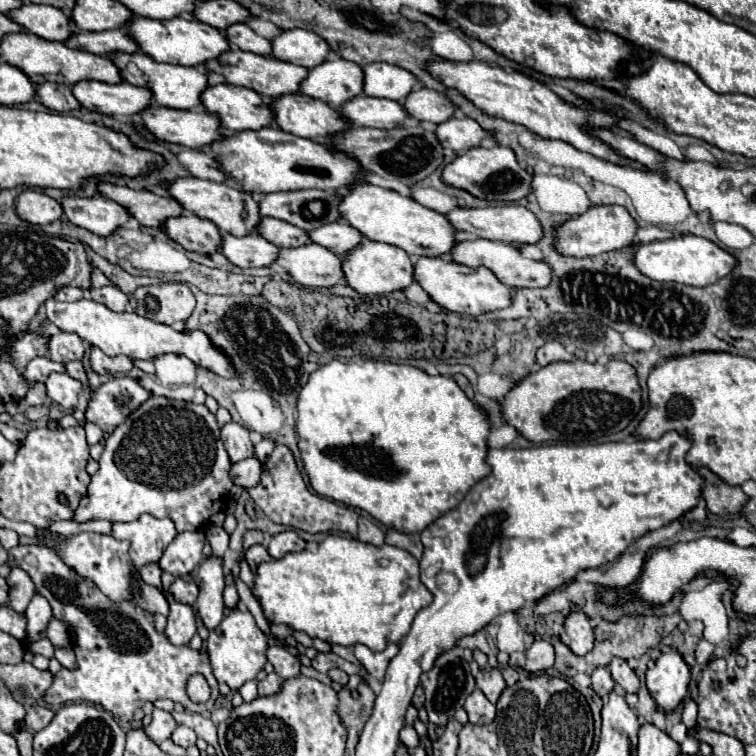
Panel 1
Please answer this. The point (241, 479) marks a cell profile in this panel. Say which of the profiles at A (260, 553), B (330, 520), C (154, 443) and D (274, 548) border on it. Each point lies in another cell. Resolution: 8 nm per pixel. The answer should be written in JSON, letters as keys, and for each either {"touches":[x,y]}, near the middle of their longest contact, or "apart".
{"A":"apart","B":{"touches":[259,480]},"C":{"touches":[229,475]},"D":"apart"}

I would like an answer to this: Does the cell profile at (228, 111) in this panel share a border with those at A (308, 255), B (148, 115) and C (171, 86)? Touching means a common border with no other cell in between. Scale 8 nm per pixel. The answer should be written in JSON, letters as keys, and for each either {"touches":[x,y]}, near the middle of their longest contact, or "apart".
{"A":"apart","B":{"touches":[213,115]},"C":{"touches":[199,96]}}

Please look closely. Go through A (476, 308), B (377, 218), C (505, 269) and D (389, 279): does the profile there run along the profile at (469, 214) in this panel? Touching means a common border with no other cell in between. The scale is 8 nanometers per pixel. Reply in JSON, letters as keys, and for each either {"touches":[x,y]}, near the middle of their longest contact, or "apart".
{"A":"apart","B":{"touches":[450,223]},"C":{"touches":[489,239]},"D":"apart"}

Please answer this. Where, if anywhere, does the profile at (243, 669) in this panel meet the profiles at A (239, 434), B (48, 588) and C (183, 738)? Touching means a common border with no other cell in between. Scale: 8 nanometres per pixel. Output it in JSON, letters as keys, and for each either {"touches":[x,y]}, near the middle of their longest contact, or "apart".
{"A":"apart","B":{"touches":[210,667]},"C":"apart"}

